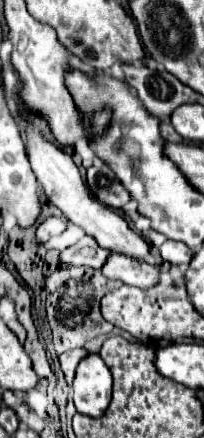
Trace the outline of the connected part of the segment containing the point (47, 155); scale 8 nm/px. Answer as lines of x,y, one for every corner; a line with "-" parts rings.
29,128
27,130
27,156
29,156
31,168
33,168
35,176
37,176
37,182
41,182
41,186
45,190
47,200
53,202
69,222
83,228
85,234
95,238
99,246
109,248
111,252
131,256
131,258
135,258
139,262
147,260
149,244
145,242
145,238
141,234
137,234
135,230
131,230
123,216
119,216
115,210
107,208
105,204
95,200
95,196
91,196
89,188
81,180
81,174
79,174
75,162
71,160
71,156
65,150
61,150
51,140
41,138
39,130

